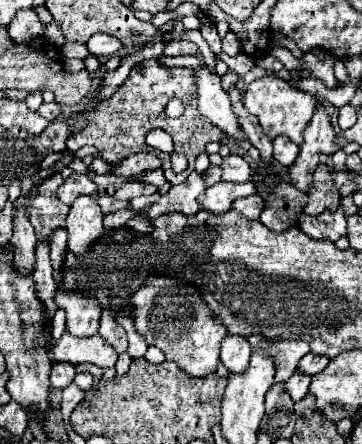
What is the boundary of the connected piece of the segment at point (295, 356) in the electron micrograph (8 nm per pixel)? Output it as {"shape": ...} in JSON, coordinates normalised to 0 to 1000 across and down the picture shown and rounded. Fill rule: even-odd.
{"shape":[[[776,766],[749,784],[749,797],[760,806],[760,860],[787,860],[793,851],[809,847],[809,838],[820,833],[826,811],[854,793],[854,775],[848,770],[820,770],[820,766]]]}

